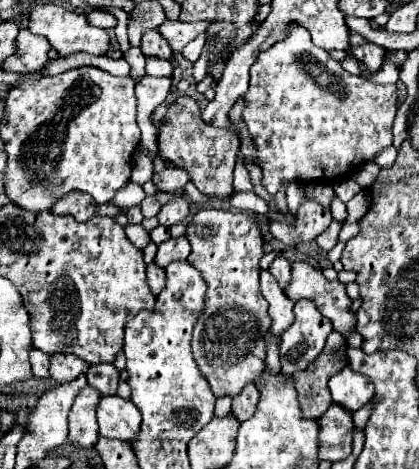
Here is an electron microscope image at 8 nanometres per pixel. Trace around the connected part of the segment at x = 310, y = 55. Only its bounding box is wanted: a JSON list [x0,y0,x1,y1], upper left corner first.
[242,25,398,195]

